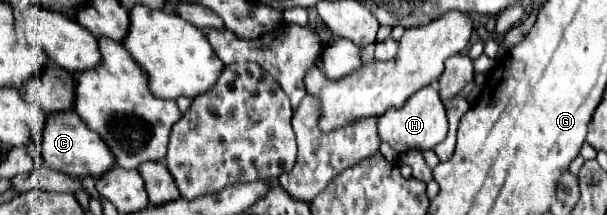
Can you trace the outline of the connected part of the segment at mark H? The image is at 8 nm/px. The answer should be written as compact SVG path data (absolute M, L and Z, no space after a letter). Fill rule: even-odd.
M426 86L424 90L418 90L408 98L408 102L402 108L390 108L384 112L378 120L378 134L384 142L388 142L396 152L406 150L432 150L436 144L440 144L448 134L448 120L446 120L446 108L438 96L438 90L434 86Z

